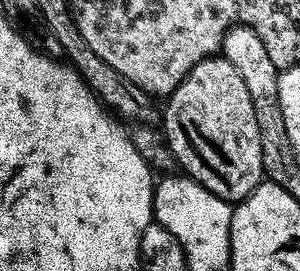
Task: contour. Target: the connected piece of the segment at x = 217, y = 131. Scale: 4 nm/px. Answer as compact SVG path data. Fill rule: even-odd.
M224 55L208 56L196 64L181 85L170 94L163 108L163 135L178 165L211 194L230 202L240 202L263 180L263 150L251 90L243 83L239 70Z

